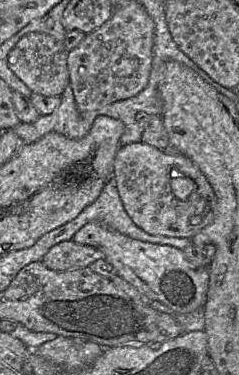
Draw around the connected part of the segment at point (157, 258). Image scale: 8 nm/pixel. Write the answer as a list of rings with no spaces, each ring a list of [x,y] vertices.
[[[100,222],[84,225],[76,232],[73,241],[99,249],[117,276],[132,285],[150,303],[158,302],[167,307],[172,315],[186,315],[204,309],[209,288],[208,267],[216,252],[213,244],[191,243],[181,250],[132,239]]]

